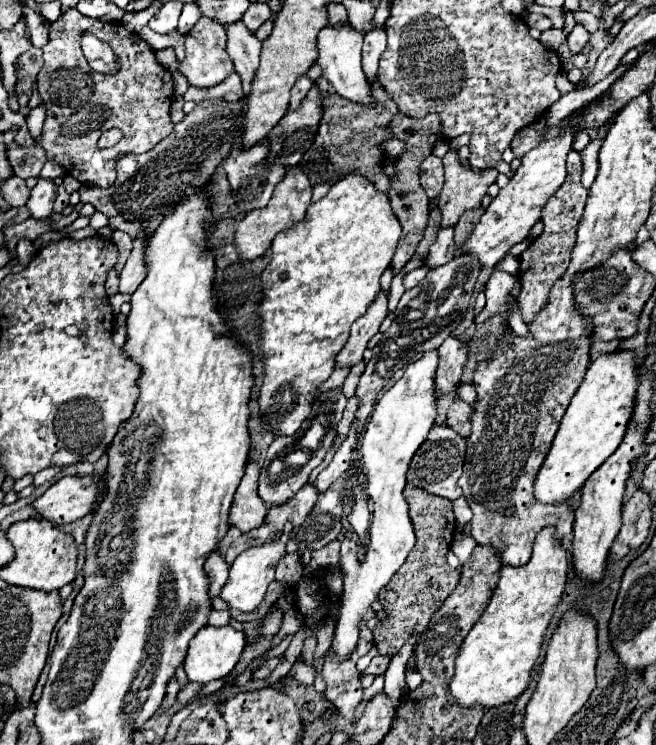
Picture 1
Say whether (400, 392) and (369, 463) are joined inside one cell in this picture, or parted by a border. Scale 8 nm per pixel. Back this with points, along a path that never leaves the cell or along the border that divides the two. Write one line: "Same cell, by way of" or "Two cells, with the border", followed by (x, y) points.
Same cell, by way of (394, 439), (374, 463)

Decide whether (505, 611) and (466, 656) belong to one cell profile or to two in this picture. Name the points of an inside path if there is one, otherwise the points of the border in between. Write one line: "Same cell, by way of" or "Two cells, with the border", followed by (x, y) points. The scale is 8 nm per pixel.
Same cell, by way of (490, 637)

